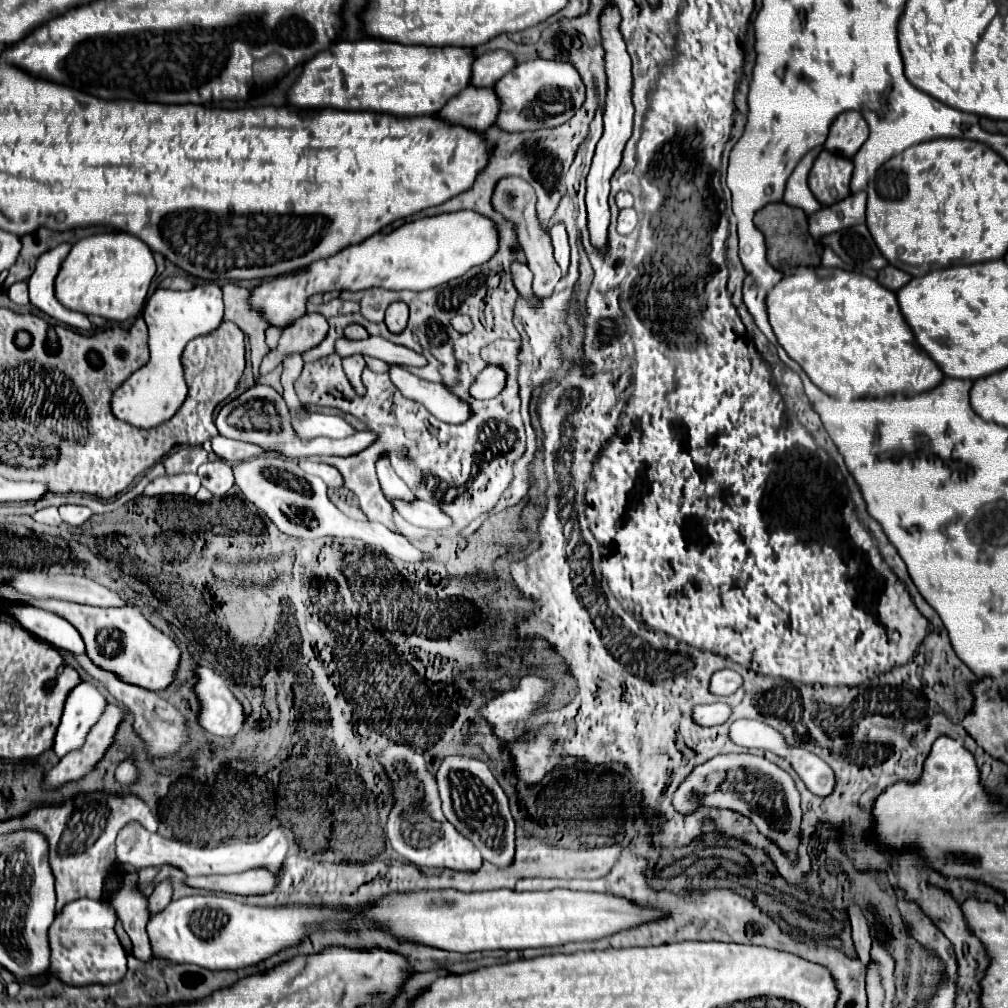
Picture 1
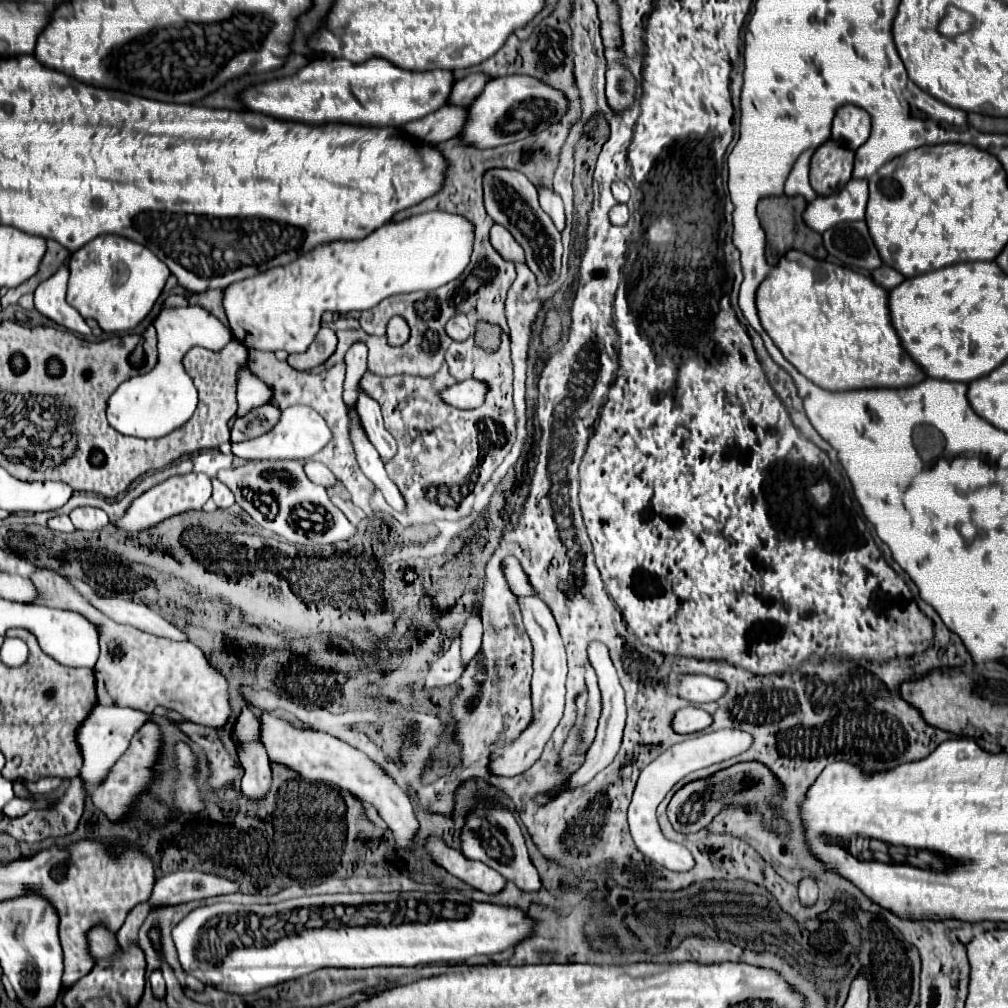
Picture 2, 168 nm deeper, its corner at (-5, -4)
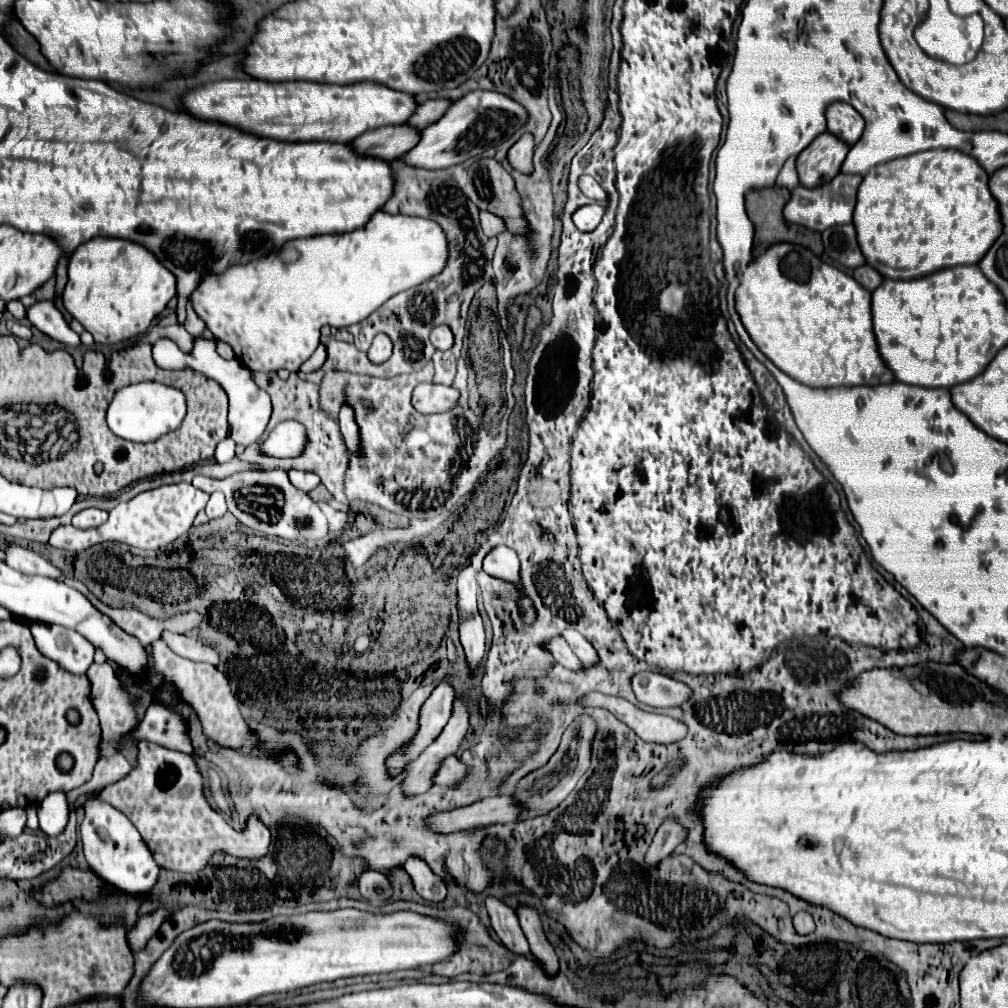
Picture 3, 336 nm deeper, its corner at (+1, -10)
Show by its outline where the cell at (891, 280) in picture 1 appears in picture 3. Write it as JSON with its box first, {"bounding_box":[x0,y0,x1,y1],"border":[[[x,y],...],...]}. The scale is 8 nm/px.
{"bounding_box":[854,264,882,292],"border":[[[864,264],[864,266],[860,266],[860,268],[856,268],[854,270],[854,278],[866,288],[866,290],[870,290],[870,292],[874,292],[880,284],[882,284],[882,276],[880,276],[880,272],[876,272],[872,266],[868,266],[868,264]]]}

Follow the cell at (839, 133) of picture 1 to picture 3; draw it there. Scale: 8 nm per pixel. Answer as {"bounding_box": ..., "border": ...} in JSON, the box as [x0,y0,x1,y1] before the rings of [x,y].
{"bounding_box":[826,102,864,146],"border":[[[834,102],[826,108],[828,132],[838,140],[854,146],[864,132],[864,118],[846,102]]]}

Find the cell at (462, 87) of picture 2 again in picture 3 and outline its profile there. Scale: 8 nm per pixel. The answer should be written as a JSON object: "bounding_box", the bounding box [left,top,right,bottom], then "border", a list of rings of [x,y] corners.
{"bounding_box":[408,98,452,128],"border":[[[446,98],[426,100],[424,104],[420,104],[416,108],[416,114],[412,114],[412,120],[408,124],[416,126],[416,128],[426,128],[426,126],[438,122],[440,116],[446,114],[446,110],[450,108],[450,104],[452,104],[452,100],[446,100]]]}

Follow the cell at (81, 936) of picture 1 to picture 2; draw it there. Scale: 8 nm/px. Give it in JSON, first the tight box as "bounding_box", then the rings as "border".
{"bounding_box":[88,926,118,960],"border":[[[96,926],[88,932],[90,938],[90,954],[96,960],[108,958],[114,954],[114,950],[118,950],[118,940],[114,934],[110,934],[110,930],[106,930],[104,926]]]}

